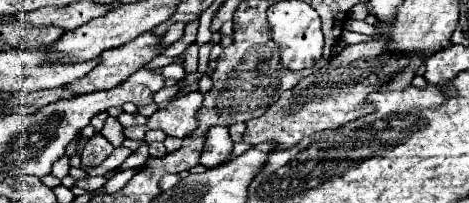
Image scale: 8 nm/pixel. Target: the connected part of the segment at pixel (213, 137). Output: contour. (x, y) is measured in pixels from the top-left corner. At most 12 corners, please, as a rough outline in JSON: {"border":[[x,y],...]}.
{"border":[[212,128],[200,164],[216,168],[228,160],[234,142],[228,128]]}

